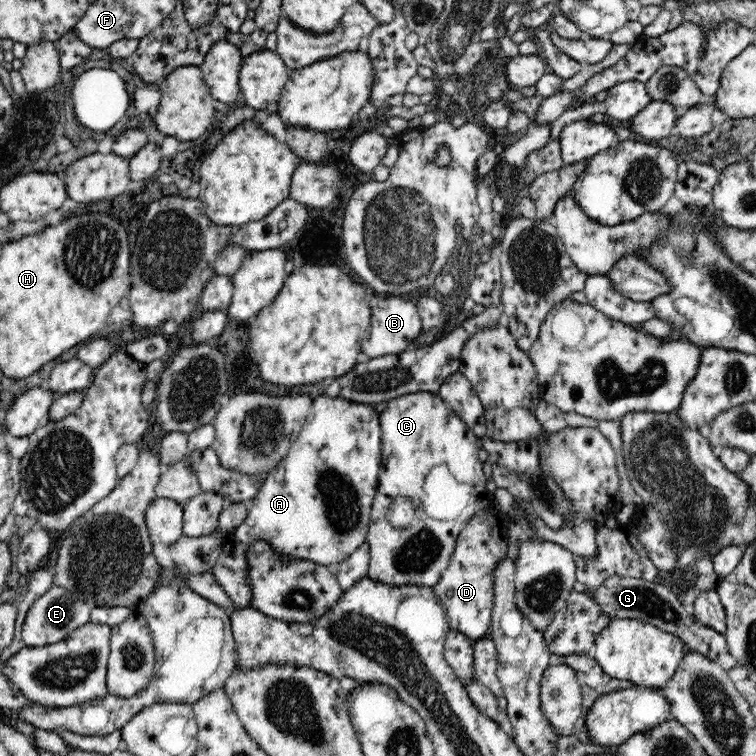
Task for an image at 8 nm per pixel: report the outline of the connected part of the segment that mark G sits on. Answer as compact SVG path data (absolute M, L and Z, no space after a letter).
M612 574L612 576L606 576L596 590L593 588L588 590L588 587L578 580L574 582L573 590L588 594L600 607L600 613L611 621L630 619L652 624L680 637L688 650L706 655L710 660L716 661L722 669L728 670L737 666L737 660L729 653L726 637L710 627L700 625L678 601L678 594L674 593L674 589L662 585L661 581L646 581L641 578Z

